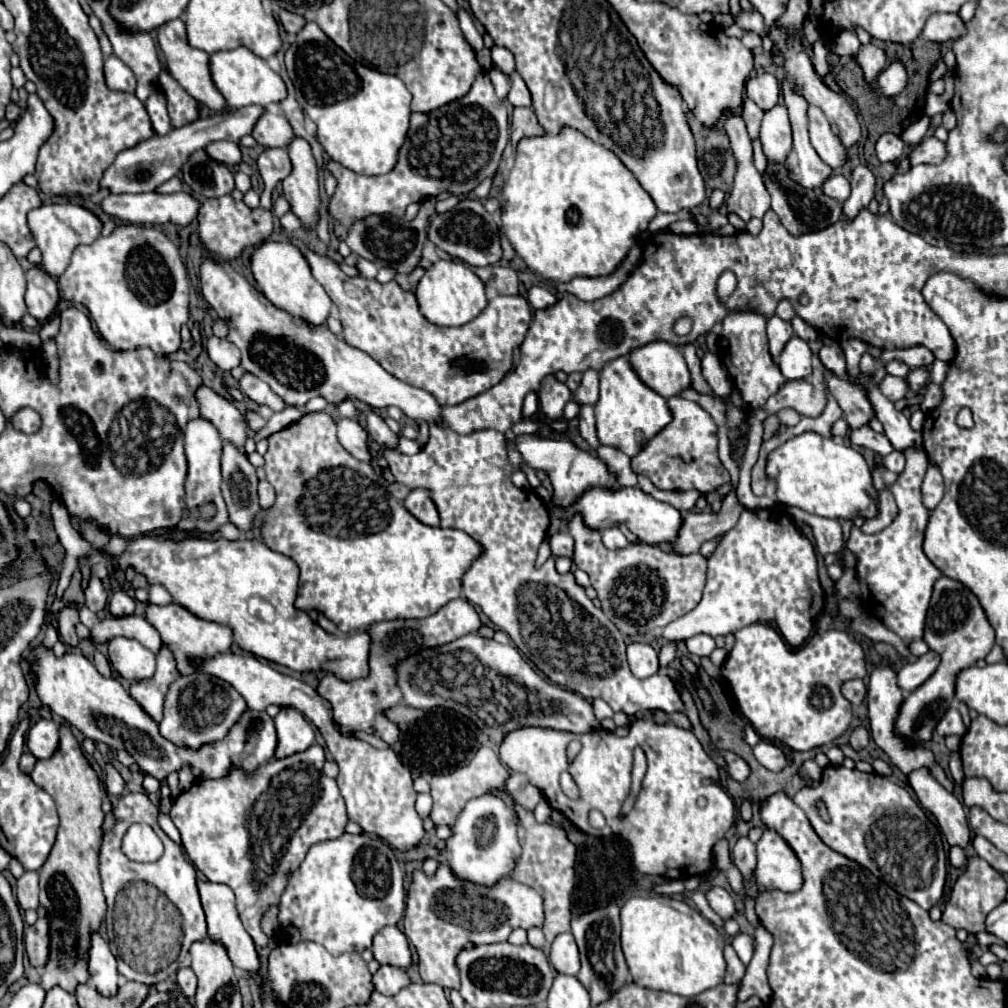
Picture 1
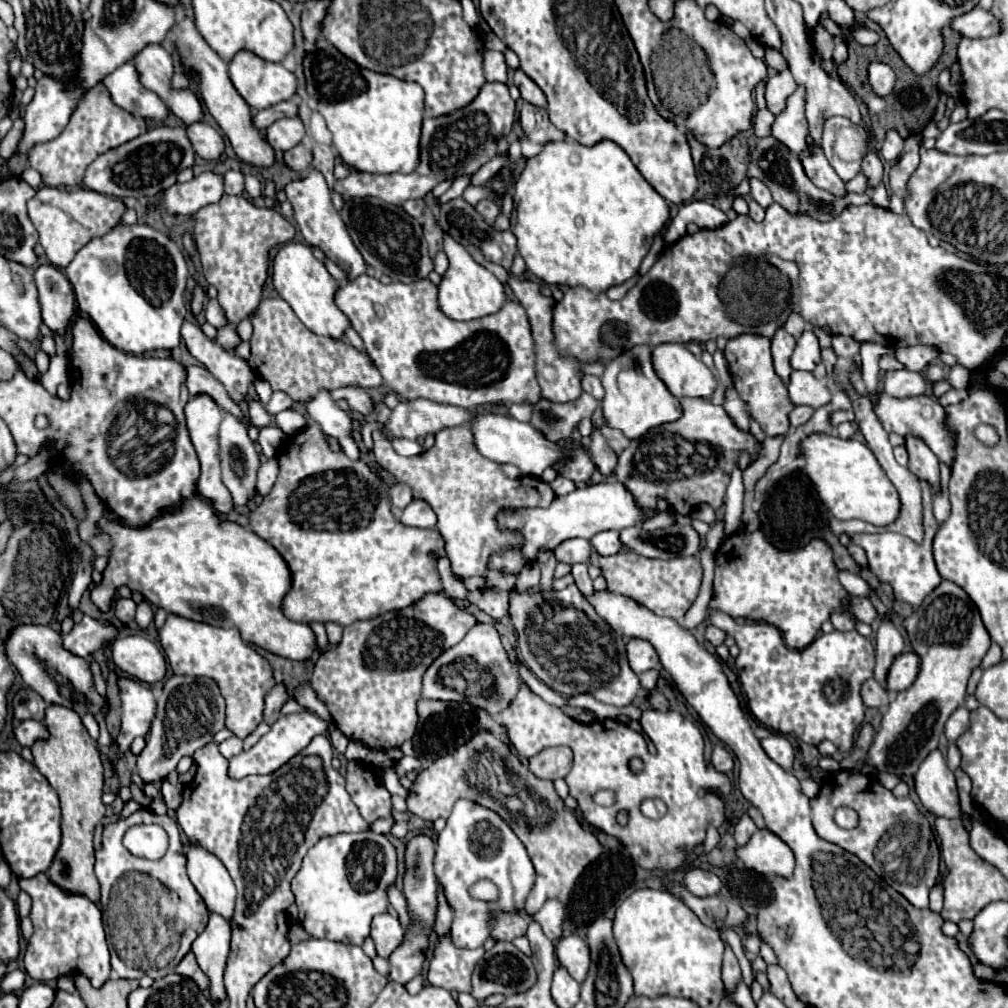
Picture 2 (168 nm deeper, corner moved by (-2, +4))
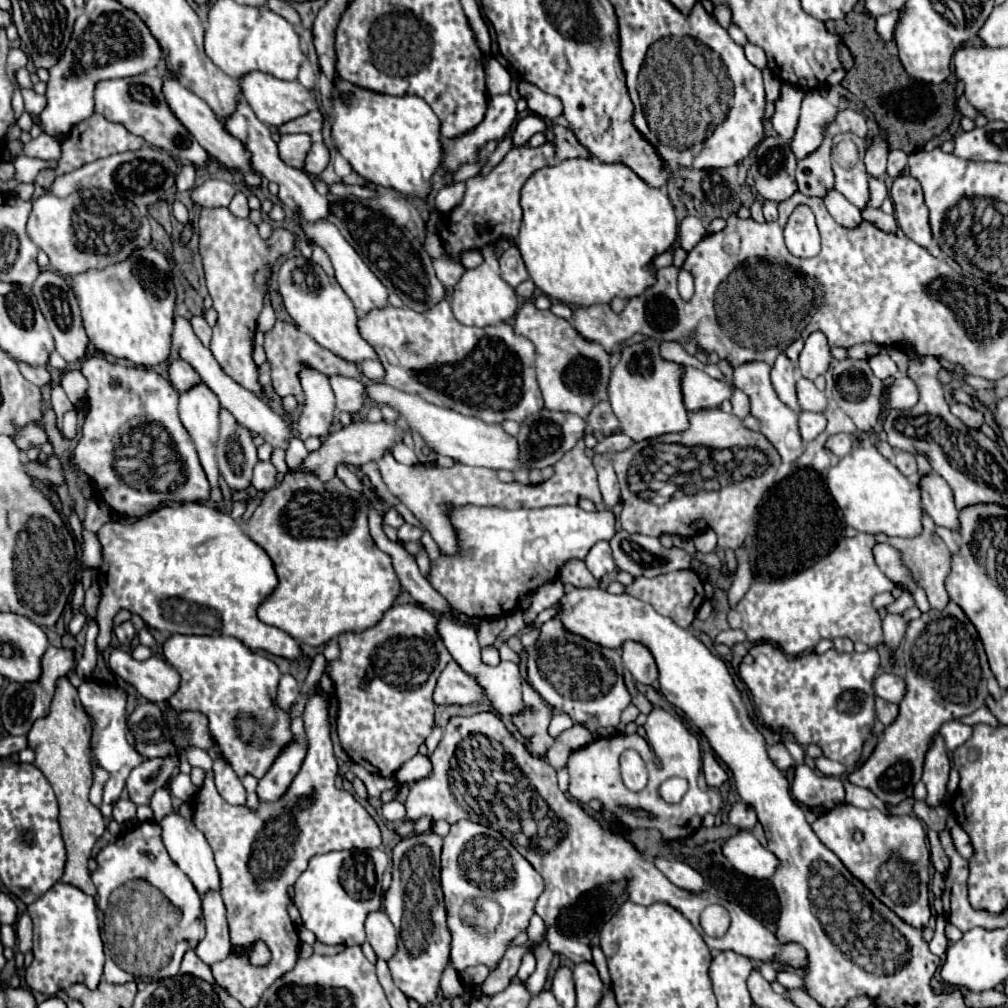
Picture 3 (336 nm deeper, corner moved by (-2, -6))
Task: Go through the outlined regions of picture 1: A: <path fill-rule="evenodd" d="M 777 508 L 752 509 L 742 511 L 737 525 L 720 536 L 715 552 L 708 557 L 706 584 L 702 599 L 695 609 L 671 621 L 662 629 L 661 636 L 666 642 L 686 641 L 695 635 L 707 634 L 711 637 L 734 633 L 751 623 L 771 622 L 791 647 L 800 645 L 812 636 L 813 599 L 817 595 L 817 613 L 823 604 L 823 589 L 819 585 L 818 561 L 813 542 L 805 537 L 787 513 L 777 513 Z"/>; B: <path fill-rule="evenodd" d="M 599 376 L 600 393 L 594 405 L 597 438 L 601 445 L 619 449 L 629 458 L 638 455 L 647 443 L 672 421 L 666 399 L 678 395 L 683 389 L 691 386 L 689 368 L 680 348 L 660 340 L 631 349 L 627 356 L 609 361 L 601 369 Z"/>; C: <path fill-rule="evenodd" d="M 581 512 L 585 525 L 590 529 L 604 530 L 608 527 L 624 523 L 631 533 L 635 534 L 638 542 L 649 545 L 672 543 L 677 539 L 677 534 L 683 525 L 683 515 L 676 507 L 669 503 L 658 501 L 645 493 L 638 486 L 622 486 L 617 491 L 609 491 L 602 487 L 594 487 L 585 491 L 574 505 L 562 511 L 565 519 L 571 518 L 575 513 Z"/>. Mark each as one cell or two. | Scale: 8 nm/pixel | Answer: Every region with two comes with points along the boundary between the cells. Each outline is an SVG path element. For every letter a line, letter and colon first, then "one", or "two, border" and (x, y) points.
A: one
B: two, border (627, 356), (626, 359), (631, 365), (632, 370), (649, 387), (665, 399)
C: one

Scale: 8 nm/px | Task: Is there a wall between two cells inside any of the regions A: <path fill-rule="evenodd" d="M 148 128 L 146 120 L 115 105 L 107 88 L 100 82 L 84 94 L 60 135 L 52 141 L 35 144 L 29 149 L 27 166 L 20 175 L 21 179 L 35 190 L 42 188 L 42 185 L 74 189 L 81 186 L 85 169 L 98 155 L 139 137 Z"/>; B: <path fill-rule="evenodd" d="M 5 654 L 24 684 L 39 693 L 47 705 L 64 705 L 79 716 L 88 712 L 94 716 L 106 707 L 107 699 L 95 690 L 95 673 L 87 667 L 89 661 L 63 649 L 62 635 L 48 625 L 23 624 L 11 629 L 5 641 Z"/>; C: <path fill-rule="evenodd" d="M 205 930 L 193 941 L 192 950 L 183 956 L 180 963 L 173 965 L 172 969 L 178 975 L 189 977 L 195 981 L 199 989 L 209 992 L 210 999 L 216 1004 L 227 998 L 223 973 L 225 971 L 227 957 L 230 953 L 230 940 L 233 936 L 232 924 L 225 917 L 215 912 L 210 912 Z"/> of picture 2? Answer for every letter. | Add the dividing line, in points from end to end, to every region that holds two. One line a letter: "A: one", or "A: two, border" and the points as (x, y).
A: two, border (27, 166), (31, 166), (40, 175), (41, 181), (44, 184)
B: one
C: two, border (192, 950), (191, 952), (196, 963), (209, 981), (209, 991)

